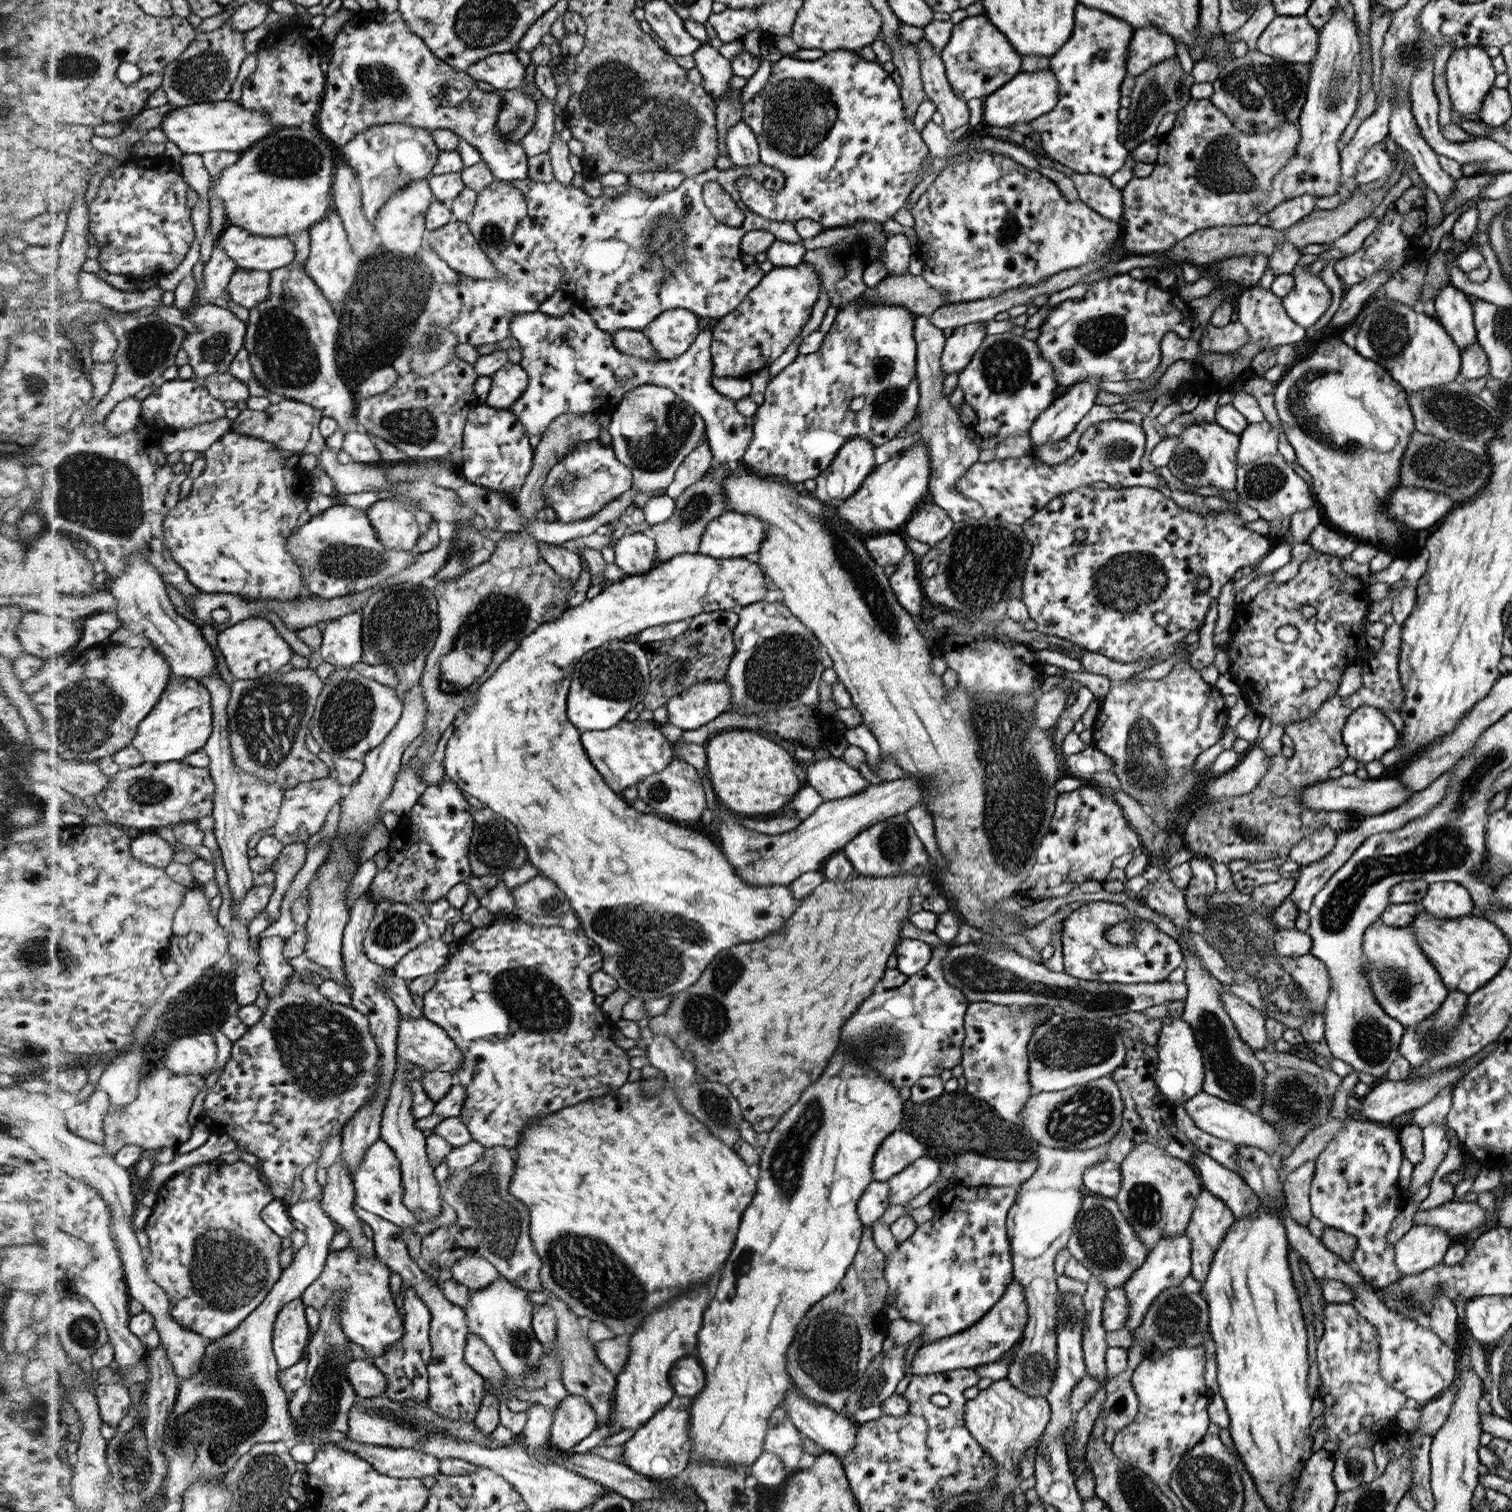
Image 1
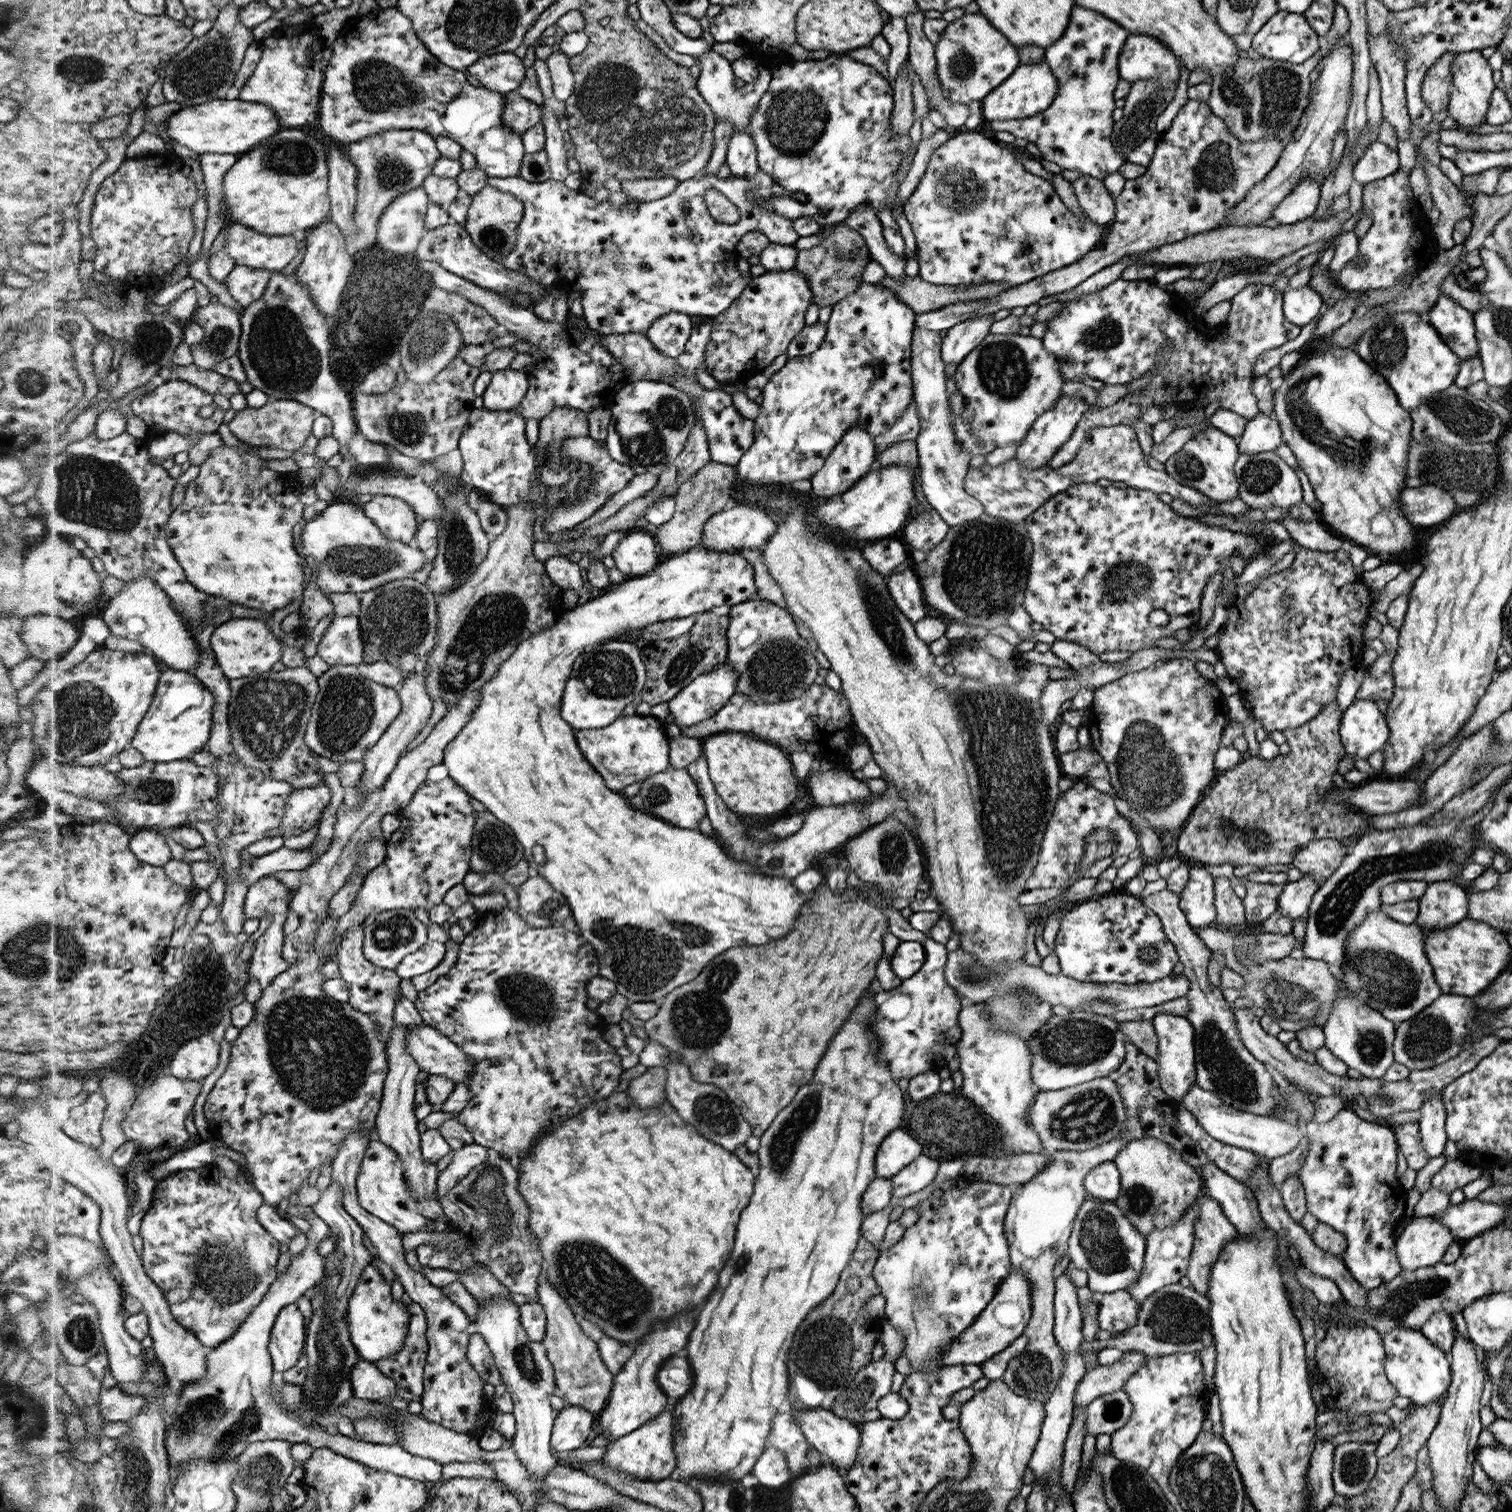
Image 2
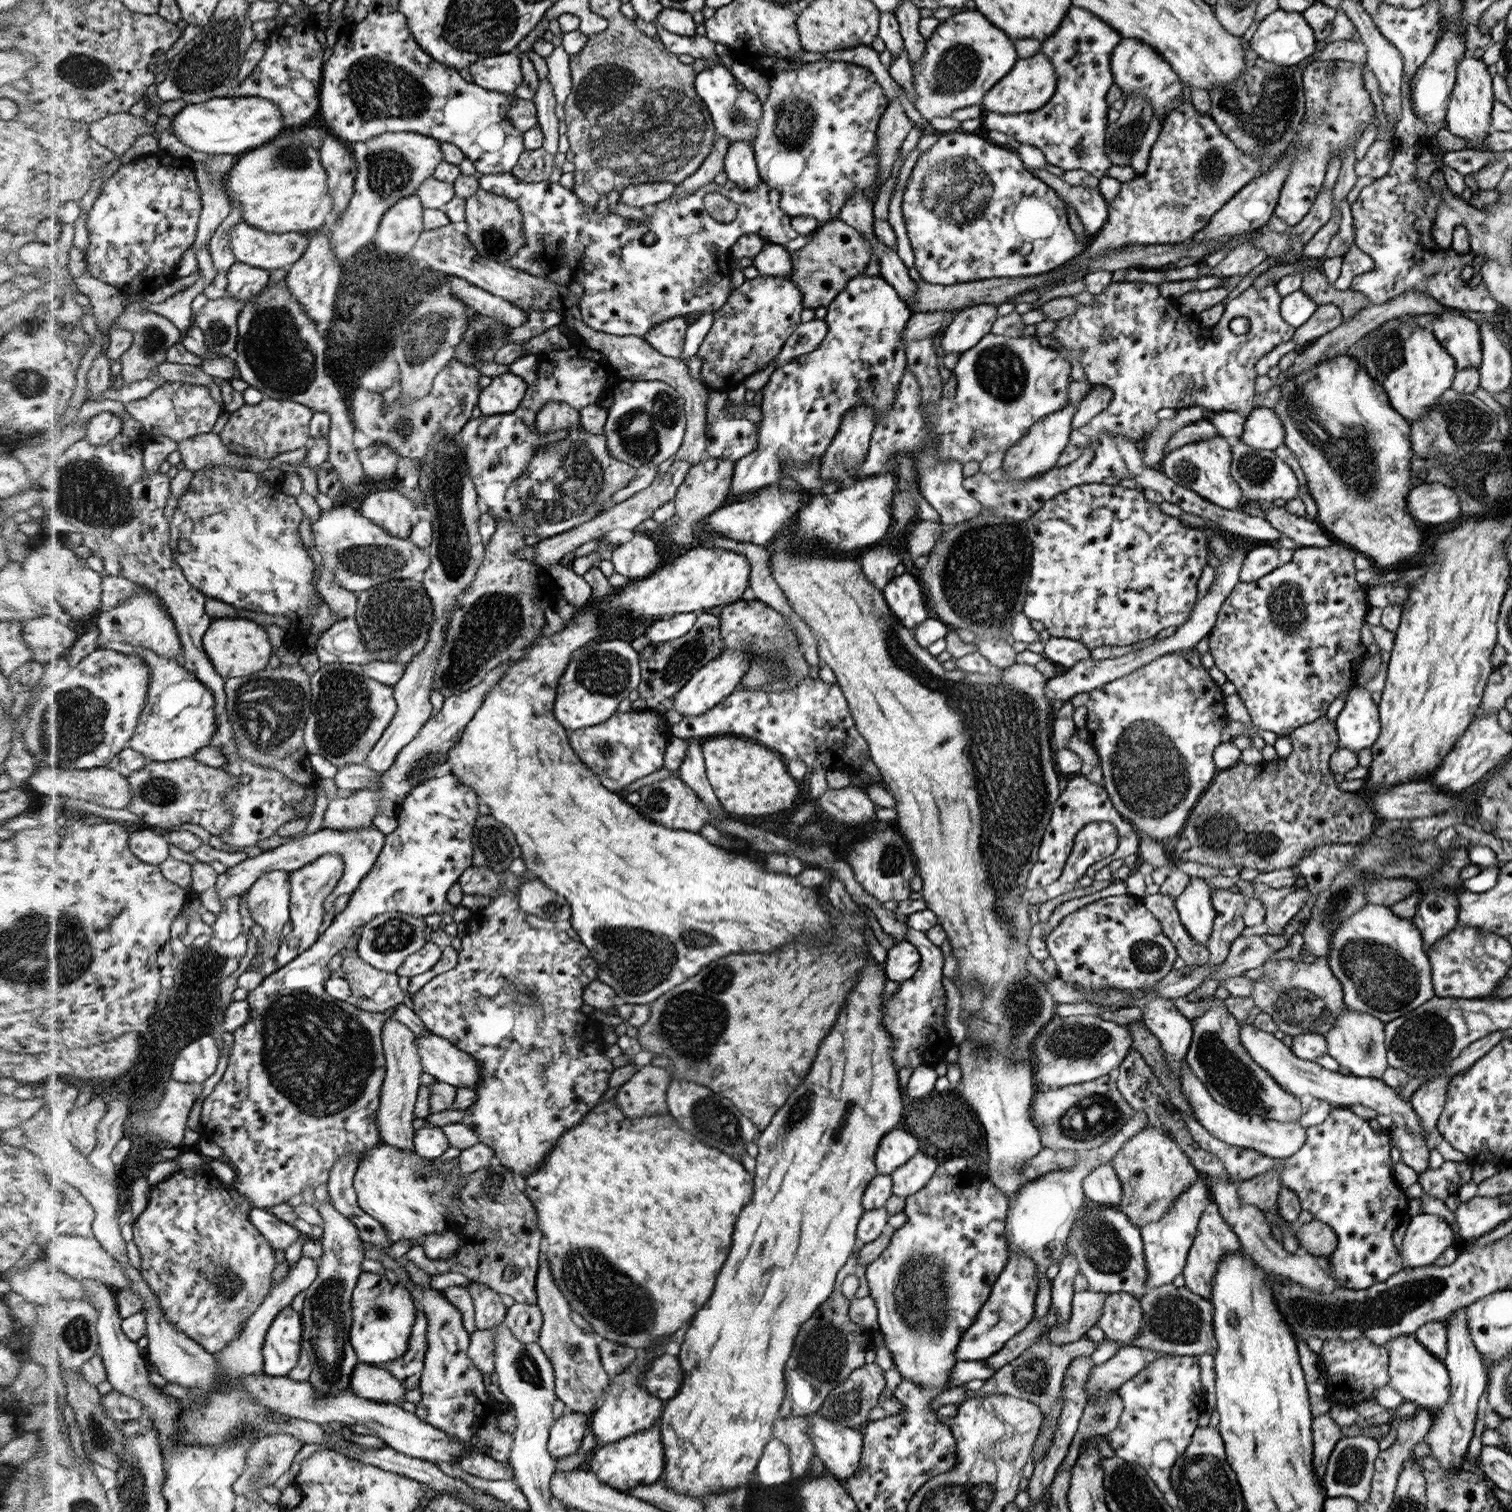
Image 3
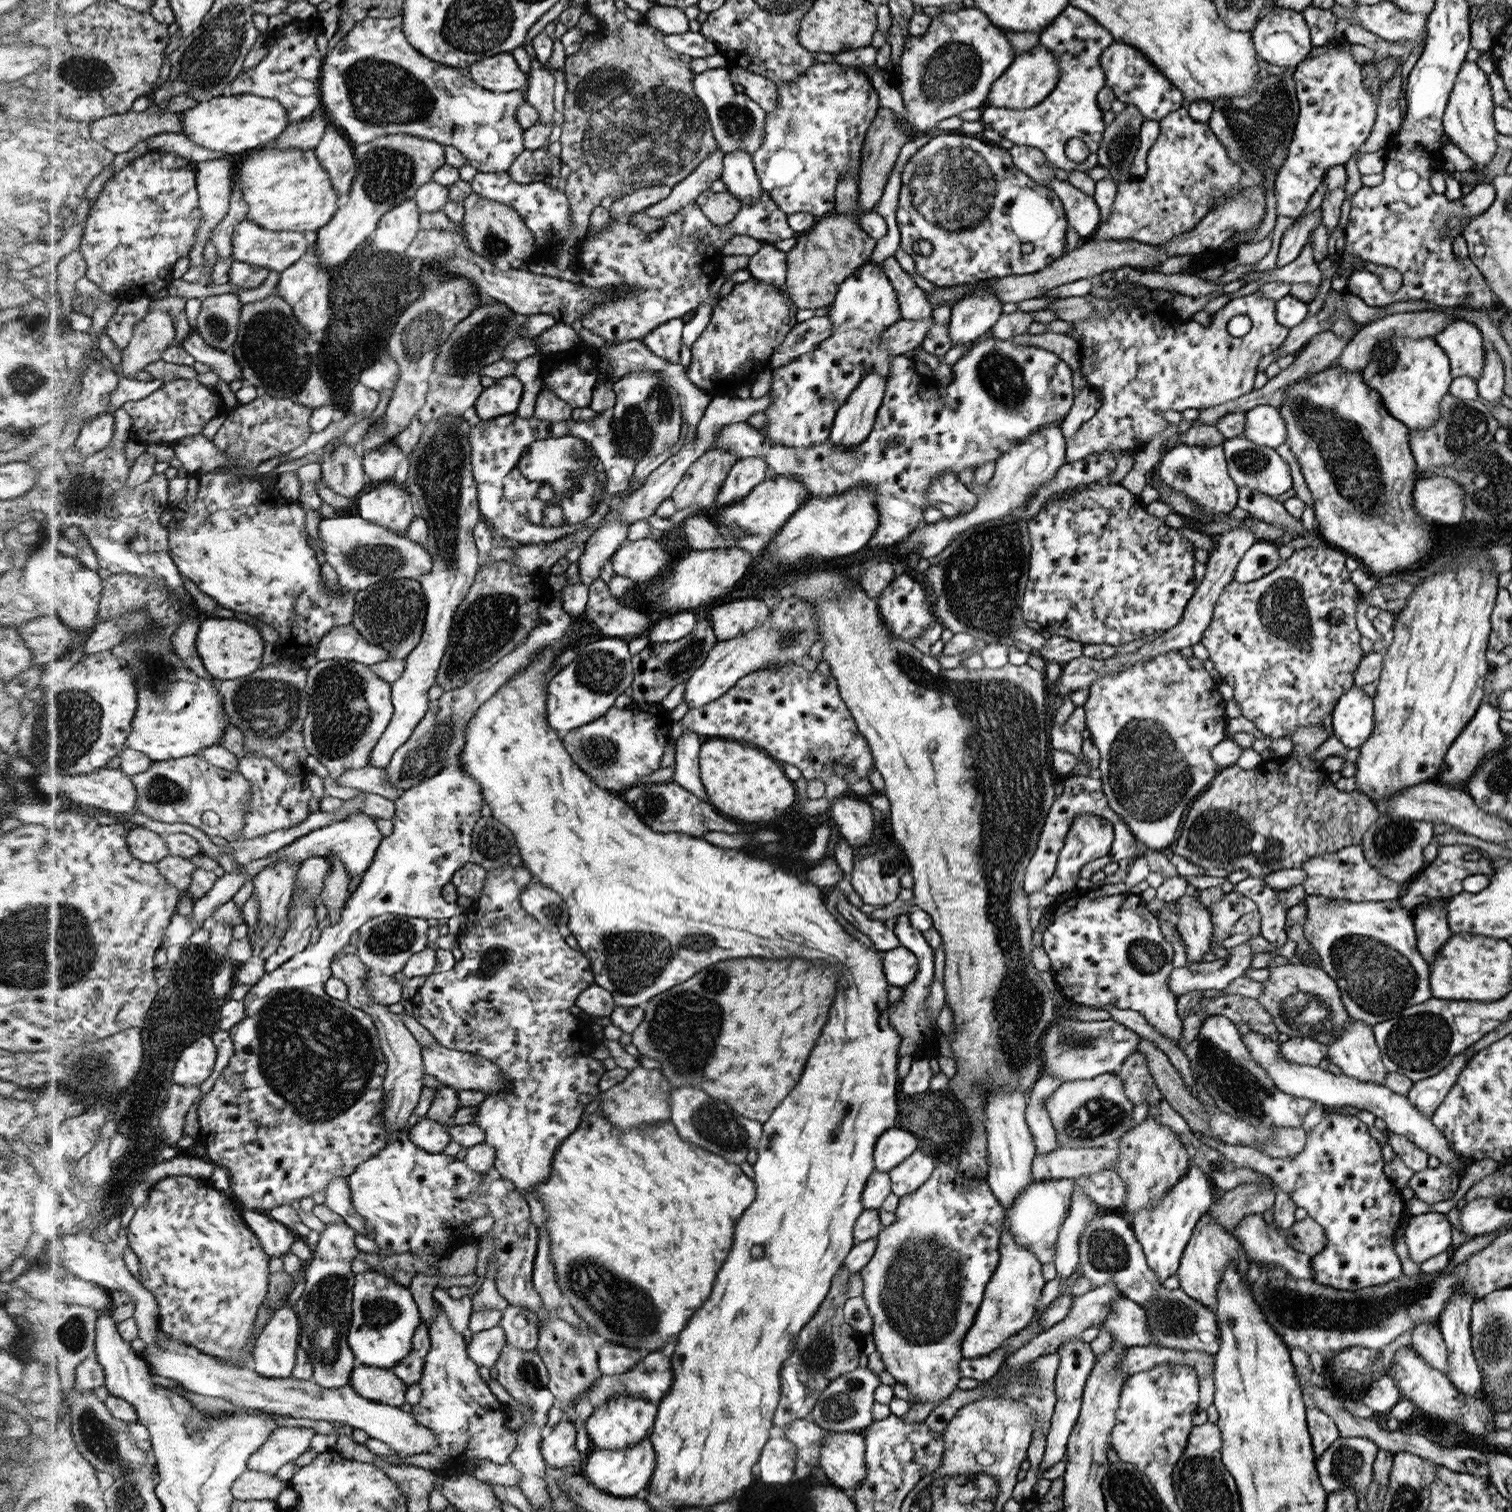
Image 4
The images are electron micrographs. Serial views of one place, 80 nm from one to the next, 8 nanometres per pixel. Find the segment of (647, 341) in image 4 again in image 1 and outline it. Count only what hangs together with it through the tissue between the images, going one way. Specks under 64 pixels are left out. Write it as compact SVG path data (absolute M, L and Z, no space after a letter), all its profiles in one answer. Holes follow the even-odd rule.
M675 308L659 315L644 330L645 335L661 359L675 359L688 352L698 338L698 318L691 309Z

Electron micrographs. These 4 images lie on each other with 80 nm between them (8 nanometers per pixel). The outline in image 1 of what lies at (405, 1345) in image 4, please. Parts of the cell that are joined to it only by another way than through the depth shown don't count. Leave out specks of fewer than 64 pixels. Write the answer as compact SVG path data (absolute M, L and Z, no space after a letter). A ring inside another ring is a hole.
M349 1246L340 1251L332 1250L322 1274L301 1296L319 1312L332 1299L332 1305L339 1310L340 1324L347 1339L362 1346L373 1359L387 1353L404 1334L404 1315L398 1312L390 1292L390 1270L378 1264L375 1256L360 1256Z

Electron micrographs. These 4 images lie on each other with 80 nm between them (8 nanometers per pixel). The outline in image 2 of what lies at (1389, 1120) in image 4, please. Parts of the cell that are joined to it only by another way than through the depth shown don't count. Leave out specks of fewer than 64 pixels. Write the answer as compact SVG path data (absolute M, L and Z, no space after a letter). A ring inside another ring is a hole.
M1231 1008L1236 1017L1236 1024L1241 1036L1241 1041L1244 1046L1249 1050L1254 1059L1262 1062L1264 1065L1274 1067L1287 1082L1294 1084L1298 1091L1307 1091L1318 1097L1330 1096L1331 1094L1341 1096L1343 1100L1350 1104L1354 1103L1357 1096L1362 1094L1364 1098L1376 1098L1383 1092L1385 1081L1376 1078L1362 1078L1362 1080L1353 1080L1347 1076L1334 1076L1318 1066L1317 1063L1308 1064L1304 1060L1294 1057L1288 1049L1287 1044L1283 1044L1278 1037L1272 1036L1267 1033L1260 1024L1259 1018L1254 1015L1254 1010L1251 1008L1236 1009Z

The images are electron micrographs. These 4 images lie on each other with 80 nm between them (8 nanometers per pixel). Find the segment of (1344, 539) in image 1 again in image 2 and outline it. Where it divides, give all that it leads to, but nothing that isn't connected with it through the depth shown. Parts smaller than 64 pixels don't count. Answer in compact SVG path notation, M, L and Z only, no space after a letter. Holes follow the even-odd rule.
M1288 514L1279 522L1299 546L1309 549L1334 552L1349 548L1351 543L1334 534L1320 521L1300 522Z

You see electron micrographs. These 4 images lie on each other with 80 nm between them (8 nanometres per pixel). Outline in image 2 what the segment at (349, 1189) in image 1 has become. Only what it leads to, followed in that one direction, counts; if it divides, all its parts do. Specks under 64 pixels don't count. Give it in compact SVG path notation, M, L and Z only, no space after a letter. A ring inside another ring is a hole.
M330 1183L320 1200L312 1204L313 1212L331 1229L330 1238L336 1238L333 1254L343 1260L339 1273L328 1275L311 1296L312 1317L306 1330L305 1356L308 1359L308 1370L303 1382L304 1396L302 1402L296 1402L296 1416L306 1426L320 1426L326 1429L333 1425L340 1435L350 1439L358 1439L352 1421L340 1415L340 1406L353 1397L351 1372L360 1356L352 1344L347 1323L347 1306L355 1286L362 1276L362 1271L370 1265L374 1256L364 1245L364 1229L344 1210L343 1190L337 1183Z

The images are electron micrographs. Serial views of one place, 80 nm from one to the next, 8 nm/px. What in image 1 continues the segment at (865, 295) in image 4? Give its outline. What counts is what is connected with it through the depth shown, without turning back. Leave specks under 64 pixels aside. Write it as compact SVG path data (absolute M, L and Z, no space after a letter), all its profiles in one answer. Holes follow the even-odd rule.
M847 303L845 306L838 307L837 316L827 334L825 334L822 346L818 352L812 354L802 354L795 358L792 364L781 370L776 376L771 377L766 390L764 392L764 402L757 408L756 414L752 417L754 430L750 445L741 463L746 465L752 474L758 477L766 477L774 480L782 480L784 482L792 482L803 484L806 480L816 479L839 456L839 452L843 446L848 443L850 438L860 435L862 438L868 439L869 444L876 447L890 443L894 438L898 438L898 434L903 430L904 426L912 422L918 415L918 406L920 397L920 381L918 380L918 349L915 340L915 313L911 309L903 306L896 306L884 303Z

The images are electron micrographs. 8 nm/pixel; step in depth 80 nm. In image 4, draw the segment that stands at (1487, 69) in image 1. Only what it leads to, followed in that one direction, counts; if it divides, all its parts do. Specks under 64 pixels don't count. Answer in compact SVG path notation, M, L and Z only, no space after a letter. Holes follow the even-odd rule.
M1476 61L1462 63L1449 96L1442 126L1444 134L1451 142L1473 160L1471 171L1477 174L1480 182L1485 178L1485 169L1490 169L1491 161L1499 148L1495 139L1499 132L1493 120L1494 108L1487 74L1476 64Z

